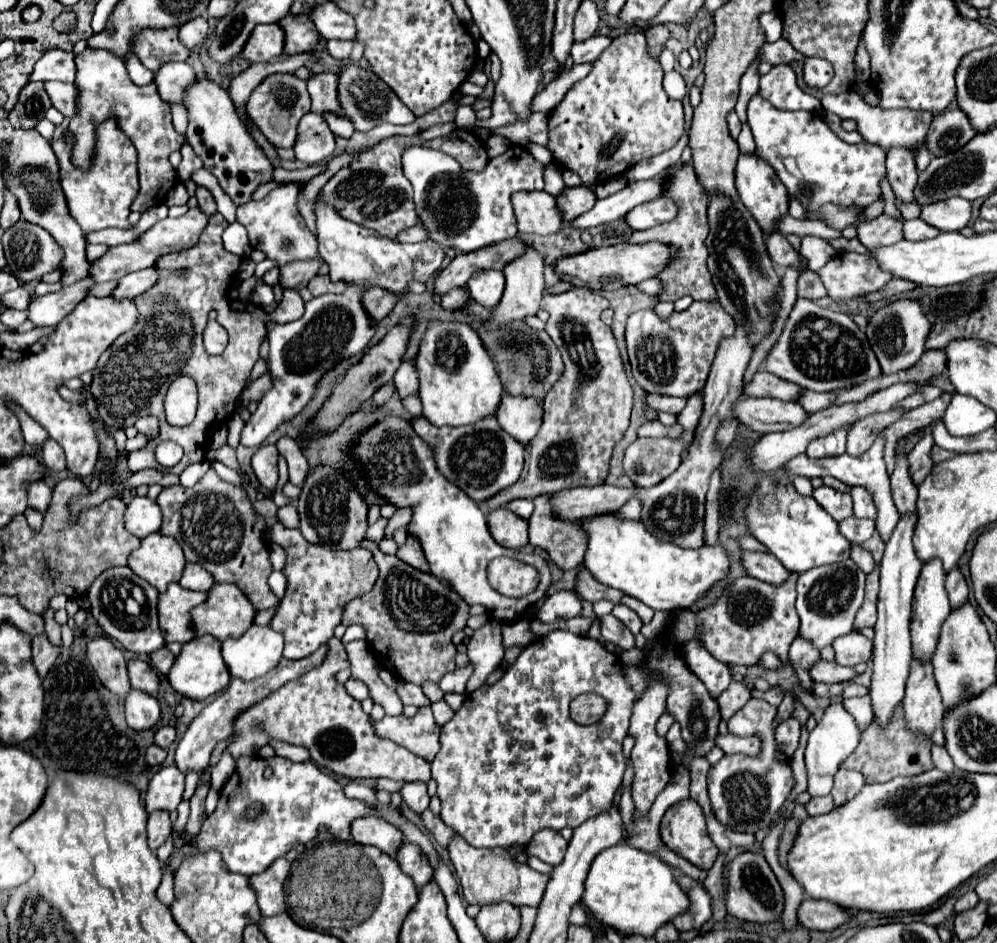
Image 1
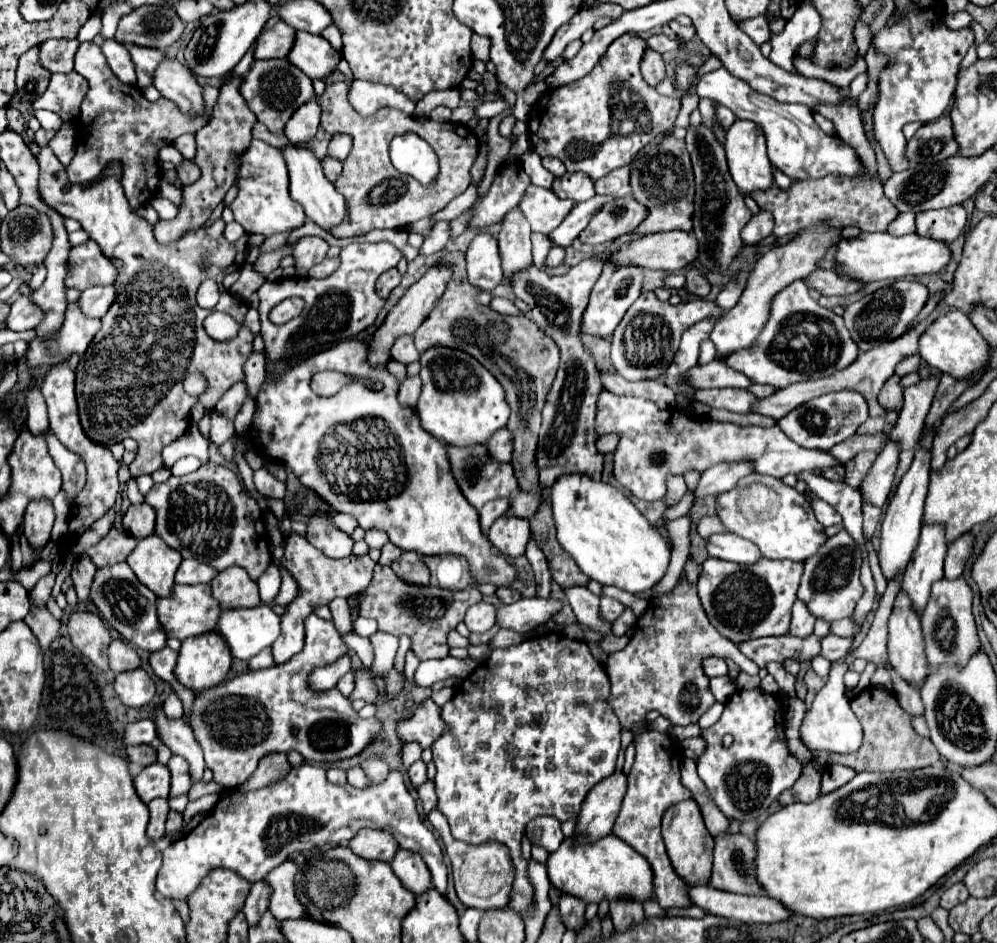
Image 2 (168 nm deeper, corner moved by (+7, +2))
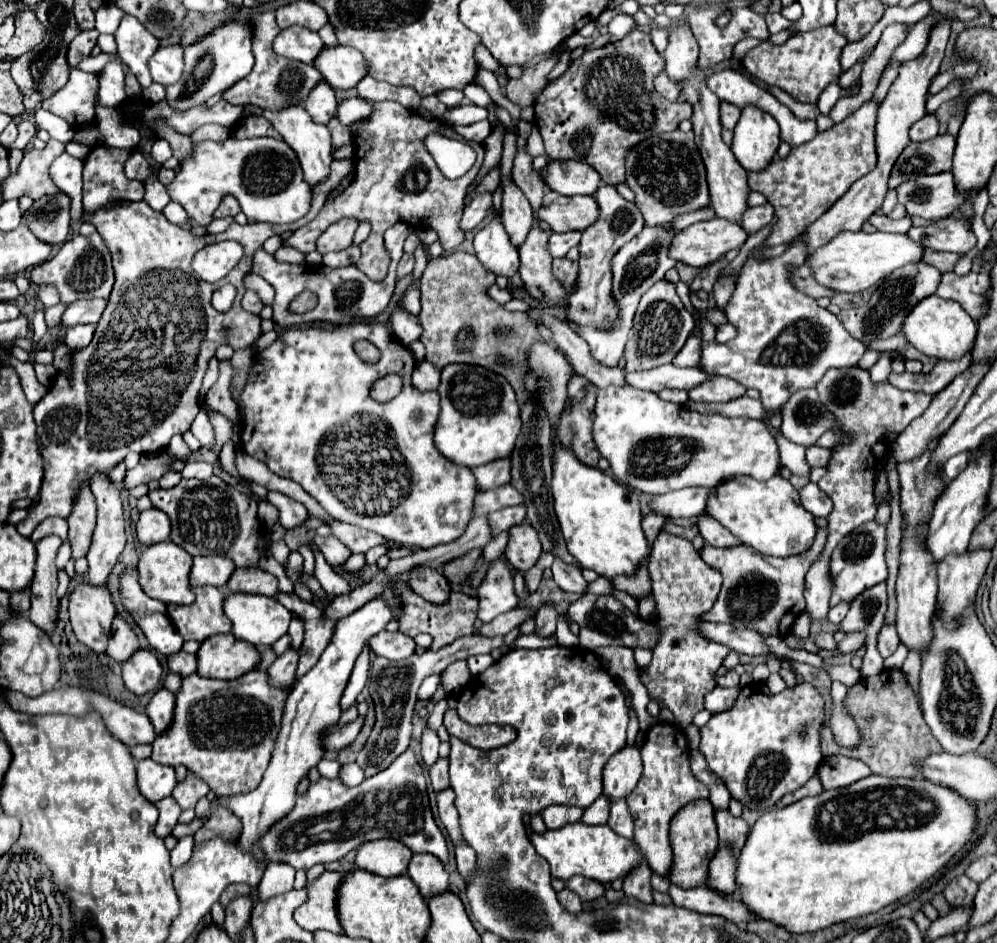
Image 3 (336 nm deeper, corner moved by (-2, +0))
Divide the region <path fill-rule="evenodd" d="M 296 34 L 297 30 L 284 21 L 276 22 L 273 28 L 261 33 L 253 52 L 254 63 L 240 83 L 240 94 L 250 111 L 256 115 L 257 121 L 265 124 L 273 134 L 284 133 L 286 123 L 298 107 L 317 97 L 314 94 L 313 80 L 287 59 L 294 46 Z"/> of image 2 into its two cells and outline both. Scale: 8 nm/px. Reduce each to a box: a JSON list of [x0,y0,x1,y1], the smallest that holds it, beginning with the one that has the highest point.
[[254,21,297,60],[239,59,317,134]]

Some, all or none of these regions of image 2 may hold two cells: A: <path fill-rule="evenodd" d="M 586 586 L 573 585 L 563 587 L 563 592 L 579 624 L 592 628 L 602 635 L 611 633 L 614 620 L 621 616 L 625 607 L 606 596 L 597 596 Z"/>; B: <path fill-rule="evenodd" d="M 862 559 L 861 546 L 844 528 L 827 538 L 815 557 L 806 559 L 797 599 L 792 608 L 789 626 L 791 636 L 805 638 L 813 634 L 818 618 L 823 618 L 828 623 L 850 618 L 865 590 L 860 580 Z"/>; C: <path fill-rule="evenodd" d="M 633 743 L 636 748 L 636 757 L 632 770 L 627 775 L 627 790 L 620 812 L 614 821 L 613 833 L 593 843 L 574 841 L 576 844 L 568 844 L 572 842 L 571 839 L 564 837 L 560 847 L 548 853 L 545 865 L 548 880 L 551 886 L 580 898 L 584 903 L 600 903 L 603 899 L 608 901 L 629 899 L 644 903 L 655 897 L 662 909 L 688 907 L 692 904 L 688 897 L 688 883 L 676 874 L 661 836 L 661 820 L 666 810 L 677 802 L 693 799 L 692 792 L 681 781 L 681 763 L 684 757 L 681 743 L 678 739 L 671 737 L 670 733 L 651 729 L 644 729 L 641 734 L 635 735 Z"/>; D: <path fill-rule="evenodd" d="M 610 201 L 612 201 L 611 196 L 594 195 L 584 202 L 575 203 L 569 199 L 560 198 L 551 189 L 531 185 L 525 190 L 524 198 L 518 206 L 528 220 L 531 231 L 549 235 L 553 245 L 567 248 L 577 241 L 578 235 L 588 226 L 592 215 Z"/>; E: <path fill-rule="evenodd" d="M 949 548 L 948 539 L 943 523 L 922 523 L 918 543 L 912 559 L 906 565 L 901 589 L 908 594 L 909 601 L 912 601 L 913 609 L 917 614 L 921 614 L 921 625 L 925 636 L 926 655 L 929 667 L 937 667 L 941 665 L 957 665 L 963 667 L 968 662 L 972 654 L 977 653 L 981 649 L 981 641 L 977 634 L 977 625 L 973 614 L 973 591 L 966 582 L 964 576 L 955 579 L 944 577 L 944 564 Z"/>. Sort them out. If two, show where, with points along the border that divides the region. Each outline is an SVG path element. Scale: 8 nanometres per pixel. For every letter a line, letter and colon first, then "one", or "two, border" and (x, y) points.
A: two, border (600, 597), (598, 602), (599, 615), (611, 623)
B: two, border (797, 599), (804, 603), (806, 609), (816, 619)
C: two, border (613, 832), (647, 861), (651, 868), (654, 896)
D: two, border (575, 203), (563, 219), (549, 235)
E: two, border (943, 577), (931, 585), (929, 597), (922, 613)

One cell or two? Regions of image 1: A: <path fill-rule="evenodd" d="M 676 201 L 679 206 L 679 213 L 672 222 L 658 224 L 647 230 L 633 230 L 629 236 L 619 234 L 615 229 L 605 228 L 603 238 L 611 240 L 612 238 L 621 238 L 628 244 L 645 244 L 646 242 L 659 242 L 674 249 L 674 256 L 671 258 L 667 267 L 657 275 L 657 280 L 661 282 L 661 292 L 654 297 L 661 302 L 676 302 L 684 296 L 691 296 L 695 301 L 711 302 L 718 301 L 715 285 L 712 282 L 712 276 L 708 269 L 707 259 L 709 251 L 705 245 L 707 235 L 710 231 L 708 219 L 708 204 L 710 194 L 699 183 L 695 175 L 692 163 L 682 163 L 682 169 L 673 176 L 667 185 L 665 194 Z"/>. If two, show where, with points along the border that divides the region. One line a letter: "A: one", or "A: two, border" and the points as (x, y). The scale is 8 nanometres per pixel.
A: one

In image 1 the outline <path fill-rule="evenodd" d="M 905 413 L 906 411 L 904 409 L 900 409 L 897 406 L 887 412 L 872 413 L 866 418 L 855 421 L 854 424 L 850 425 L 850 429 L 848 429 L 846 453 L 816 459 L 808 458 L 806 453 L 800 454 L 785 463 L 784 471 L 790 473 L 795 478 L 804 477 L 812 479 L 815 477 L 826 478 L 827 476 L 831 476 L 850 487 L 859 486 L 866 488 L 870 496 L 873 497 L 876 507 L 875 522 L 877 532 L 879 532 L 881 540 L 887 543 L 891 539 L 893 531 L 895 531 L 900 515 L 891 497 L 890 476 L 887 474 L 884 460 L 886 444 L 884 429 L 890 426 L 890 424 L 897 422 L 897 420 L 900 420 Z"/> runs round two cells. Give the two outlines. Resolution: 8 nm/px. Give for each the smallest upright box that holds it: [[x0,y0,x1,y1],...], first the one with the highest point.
[[846,407,905,457],[784,432,900,543]]

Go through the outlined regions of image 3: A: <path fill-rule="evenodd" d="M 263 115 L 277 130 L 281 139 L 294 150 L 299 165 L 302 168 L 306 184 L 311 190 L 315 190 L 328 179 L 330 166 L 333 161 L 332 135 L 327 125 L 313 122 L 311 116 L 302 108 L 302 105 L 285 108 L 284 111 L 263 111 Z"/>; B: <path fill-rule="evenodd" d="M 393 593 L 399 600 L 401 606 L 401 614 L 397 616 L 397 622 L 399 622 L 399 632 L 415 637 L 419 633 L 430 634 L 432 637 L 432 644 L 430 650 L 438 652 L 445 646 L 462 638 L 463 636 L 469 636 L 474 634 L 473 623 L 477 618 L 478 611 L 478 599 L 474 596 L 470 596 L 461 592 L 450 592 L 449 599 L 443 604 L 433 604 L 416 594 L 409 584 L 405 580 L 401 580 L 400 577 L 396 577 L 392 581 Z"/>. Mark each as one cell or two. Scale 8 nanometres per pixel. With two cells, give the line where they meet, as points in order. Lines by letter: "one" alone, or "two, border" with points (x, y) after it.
A: one
B: one

